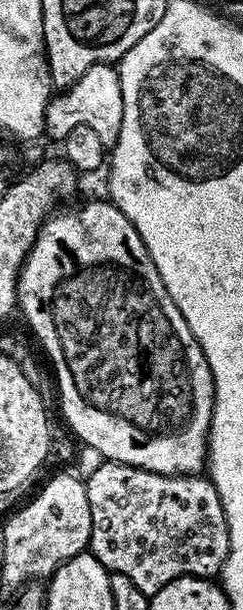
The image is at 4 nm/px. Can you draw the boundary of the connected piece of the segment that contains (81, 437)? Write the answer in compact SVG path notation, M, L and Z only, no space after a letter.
M102 199L89 201L82 209L60 213L50 216L42 225L37 242L27 255L17 280L17 305L19 313L21 309L26 323L33 328L34 335L41 340L42 347L49 352L49 357L53 360L53 369L57 372L57 385L61 388L61 409L65 412L66 423L73 428L72 436L81 445L95 447L95 451L99 451L106 461L118 461L124 465L134 465L172 477L200 474L207 465L209 424L213 414L213 376L201 350L201 344L197 342L195 335L191 335L191 327L187 327L187 319L183 319L171 295L167 295L167 287L163 287L163 279L159 279L159 271L139 231L135 231L131 219L127 219L123 211L119 211L112 201Z

